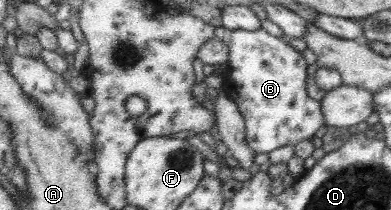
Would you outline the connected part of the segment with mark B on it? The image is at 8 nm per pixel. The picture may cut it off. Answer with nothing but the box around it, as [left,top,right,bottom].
[224,29,325,154]

